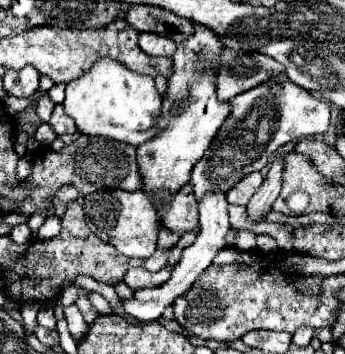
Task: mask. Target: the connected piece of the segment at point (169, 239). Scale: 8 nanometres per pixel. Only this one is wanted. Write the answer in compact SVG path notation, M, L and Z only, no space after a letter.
M163 226L161 232L159 232L159 248L171 248L171 246L177 244L179 238L181 238L179 232L173 232L173 230L169 230L169 228Z

